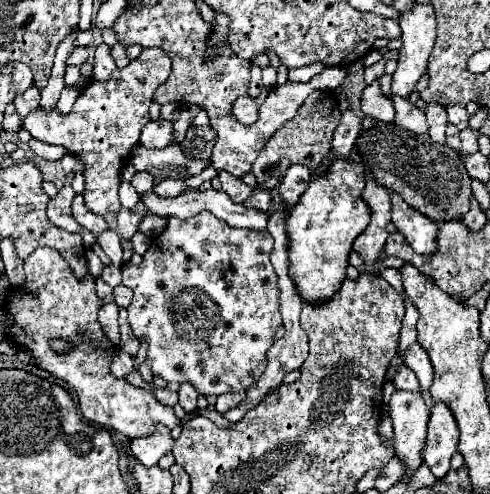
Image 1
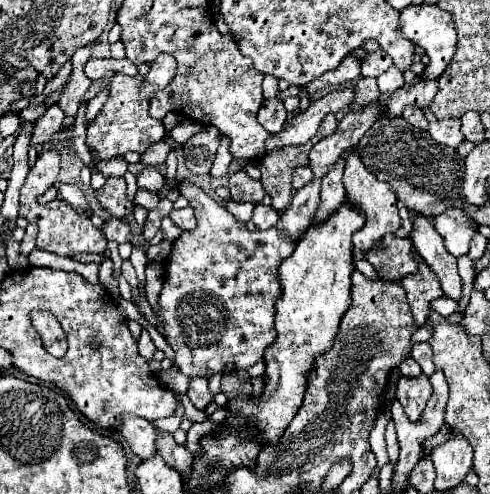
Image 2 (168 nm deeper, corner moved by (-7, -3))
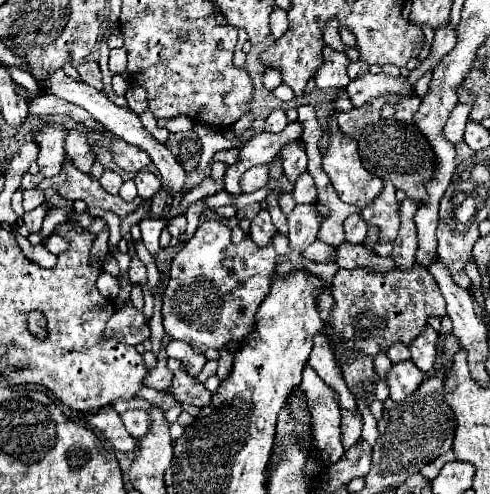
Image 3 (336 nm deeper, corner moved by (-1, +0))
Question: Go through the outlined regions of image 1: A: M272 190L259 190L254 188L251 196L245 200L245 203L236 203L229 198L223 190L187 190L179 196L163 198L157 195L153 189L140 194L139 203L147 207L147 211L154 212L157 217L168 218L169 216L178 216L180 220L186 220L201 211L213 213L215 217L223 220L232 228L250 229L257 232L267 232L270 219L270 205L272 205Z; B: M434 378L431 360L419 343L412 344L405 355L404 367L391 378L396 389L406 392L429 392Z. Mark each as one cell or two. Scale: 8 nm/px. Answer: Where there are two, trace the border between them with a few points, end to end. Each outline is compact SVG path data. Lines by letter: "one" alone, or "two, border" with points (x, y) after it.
A: two, border (243, 205), (256, 208), (269, 212)
B: two, border (404, 367), (408, 367), (416, 376), (420, 391)

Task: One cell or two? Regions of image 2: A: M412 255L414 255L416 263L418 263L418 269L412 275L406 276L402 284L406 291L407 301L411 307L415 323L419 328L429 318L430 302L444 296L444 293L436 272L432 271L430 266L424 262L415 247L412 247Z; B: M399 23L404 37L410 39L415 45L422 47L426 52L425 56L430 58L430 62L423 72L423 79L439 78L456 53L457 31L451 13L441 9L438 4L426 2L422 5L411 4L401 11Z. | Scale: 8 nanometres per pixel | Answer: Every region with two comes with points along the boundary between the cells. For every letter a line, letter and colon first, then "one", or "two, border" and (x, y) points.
A: one
B: one

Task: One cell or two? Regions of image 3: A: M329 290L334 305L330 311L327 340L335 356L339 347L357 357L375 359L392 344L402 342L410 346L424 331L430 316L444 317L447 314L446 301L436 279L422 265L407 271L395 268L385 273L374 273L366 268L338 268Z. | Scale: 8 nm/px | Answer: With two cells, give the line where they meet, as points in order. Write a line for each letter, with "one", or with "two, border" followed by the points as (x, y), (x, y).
A: one

